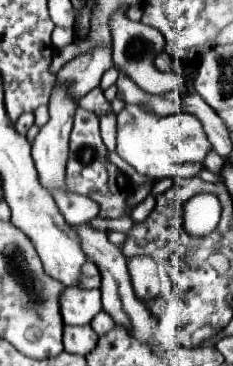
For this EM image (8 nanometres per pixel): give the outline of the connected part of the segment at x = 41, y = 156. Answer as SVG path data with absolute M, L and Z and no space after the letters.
M54 86L50 96L50 120L44 128L40 128L34 144L32 144L32 158L40 176L40 184L46 190L62 190L68 192L66 186L66 162L68 162L68 140L72 132L72 118L76 112L76 104L66 96L62 86Z

